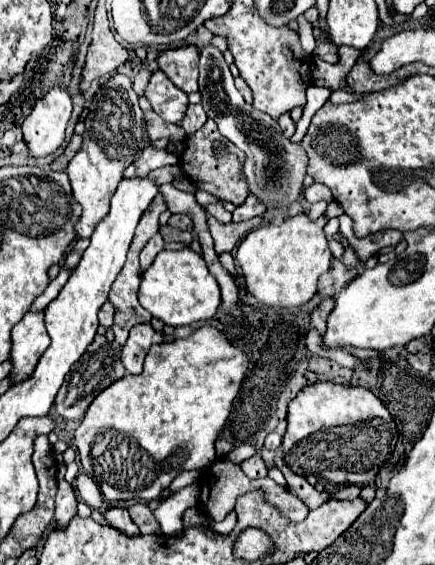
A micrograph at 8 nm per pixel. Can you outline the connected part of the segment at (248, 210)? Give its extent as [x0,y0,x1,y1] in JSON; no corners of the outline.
[233,195,267,223]

